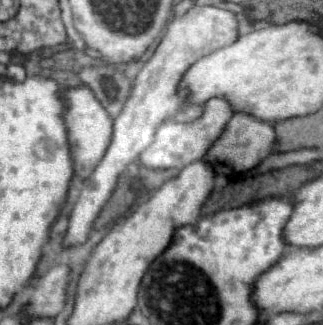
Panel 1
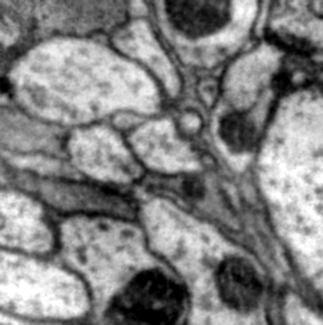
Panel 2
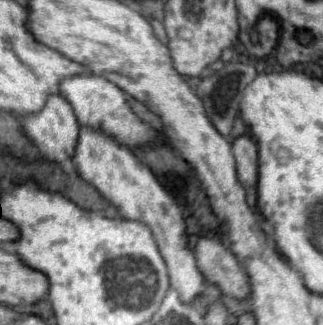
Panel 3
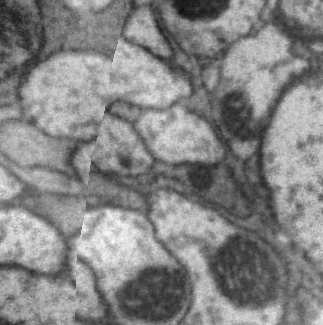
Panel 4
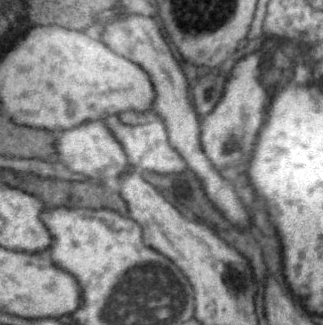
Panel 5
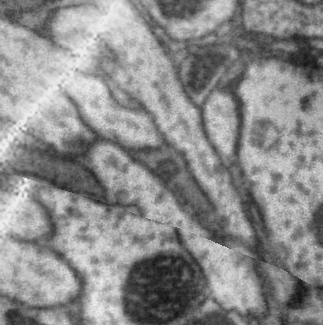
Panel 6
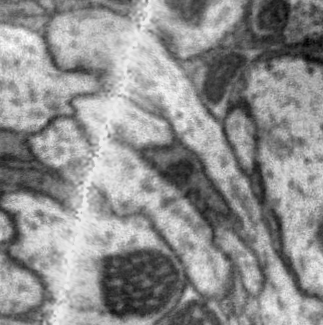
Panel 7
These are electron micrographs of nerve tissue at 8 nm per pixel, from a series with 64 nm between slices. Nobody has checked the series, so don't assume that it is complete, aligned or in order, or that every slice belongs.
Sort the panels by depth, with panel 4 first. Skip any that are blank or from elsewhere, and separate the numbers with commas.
4, 2, 5, 1, 6, 7, 3

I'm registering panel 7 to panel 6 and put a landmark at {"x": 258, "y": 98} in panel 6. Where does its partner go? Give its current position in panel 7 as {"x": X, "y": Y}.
{"x": 272, "y": 99}

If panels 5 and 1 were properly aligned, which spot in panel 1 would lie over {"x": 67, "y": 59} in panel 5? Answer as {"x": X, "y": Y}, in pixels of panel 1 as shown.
{"x": 257, "y": 59}

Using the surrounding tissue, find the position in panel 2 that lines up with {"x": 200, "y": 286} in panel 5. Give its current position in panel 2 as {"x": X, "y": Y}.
{"x": 194, "y": 287}

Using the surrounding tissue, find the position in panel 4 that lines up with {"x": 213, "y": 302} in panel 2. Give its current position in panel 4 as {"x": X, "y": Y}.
{"x": 215, "y": 289}

